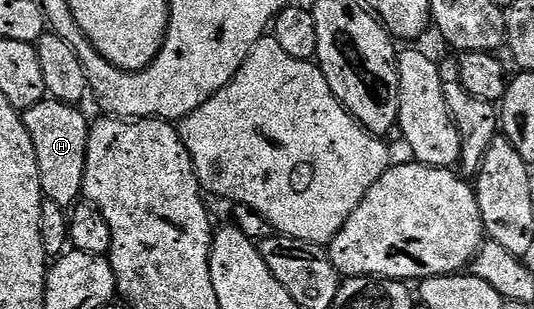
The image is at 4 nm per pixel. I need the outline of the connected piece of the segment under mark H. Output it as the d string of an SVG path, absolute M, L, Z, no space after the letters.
M45 98L37 102L37 106L22 113L23 125L37 154L37 170L41 178L43 199L57 202L57 206L66 209L80 203L85 182L89 120L86 120L79 111L76 105Z

